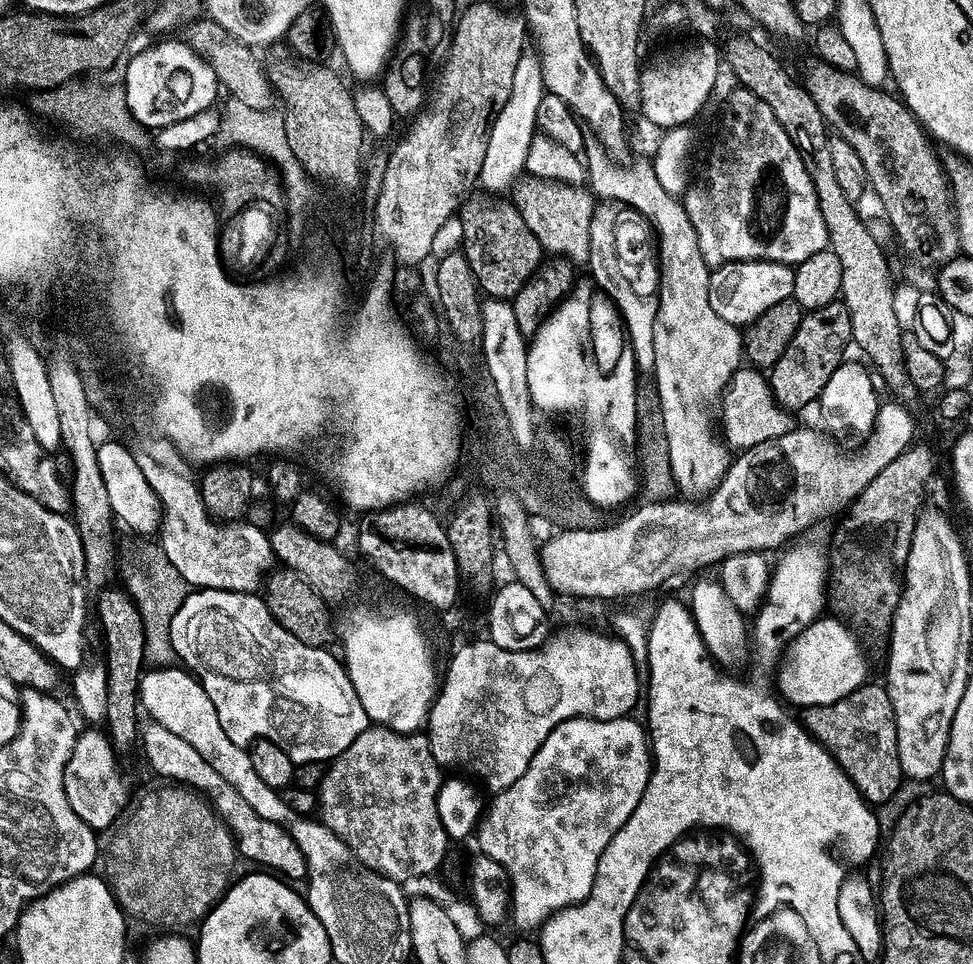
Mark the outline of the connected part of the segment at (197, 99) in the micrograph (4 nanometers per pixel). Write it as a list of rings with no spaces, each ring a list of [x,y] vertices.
[[[176,40],[138,53],[129,62],[122,85],[134,118],[147,130],[161,130],[209,111],[216,95],[222,92],[210,65],[187,42],[180,41],[179,44]]]

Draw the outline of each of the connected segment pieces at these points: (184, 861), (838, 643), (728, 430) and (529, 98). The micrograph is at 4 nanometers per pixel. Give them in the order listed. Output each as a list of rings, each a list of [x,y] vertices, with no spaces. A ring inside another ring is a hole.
[[[183,786],[160,787],[164,788],[150,793],[140,805],[136,804],[123,821],[124,829],[113,838],[108,848],[103,875],[117,902],[133,921],[168,928],[164,930],[184,930],[180,928],[199,925],[224,899],[234,880],[232,871],[238,861],[238,849],[232,831],[201,793]]]
[[[821,618],[791,641],[778,668],[778,692],[793,709],[832,706],[834,702],[840,702],[842,698],[854,694],[869,683],[868,660],[864,657],[864,648],[847,627],[849,625],[843,619]]]
[[[750,366],[740,369],[720,401],[727,445],[733,449],[738,448],[737,451],[745,452],[757,448],[764,442],[776,441],[793,431],[794,424],[787,417],[789,415],[776,403],[769,379],[759,369]]]
[[[536,54],[523,55],[518,62],[518,70],[515,71],[510,100],[497,118],[488,139],[489,150],[478,181],[479,187],[484,187],[488,191],[485,193],[511,193],[525,175],[527,155],[530,154],[531,144],[538,135],[538,110],[542,106],[542,98],[545,94],[540,57]]]

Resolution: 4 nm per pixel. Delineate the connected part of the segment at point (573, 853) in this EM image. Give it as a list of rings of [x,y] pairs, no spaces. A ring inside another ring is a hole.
[[[581,718],[579,720],[567,720],[565,724],[559,724],[550,734],[550,738],[546,738],[546,742],[538,750],[534,762],[530,762],[526,774],[522,774],[522,778],[518,778],[518,782],[514,782],[514,786],[510,786],[496,796],[493,799],[496,801],[492,804],[492,813],[489,811],[480,820],[478,825],[478,836],[480,834],[479,851],[483,855],[489,856],[494,862],[500,863],[507,872],[507,879],[510,881],[510,916],[512,920],[516,919],[517,926],[524,931],[521,933],[528,934],[531,928],[533,930],[541,929],[545,922],[550,917],[555,916],[556,913],[563,912],[566,908],[575,908],[576,905],[587,900],[589,894],[594,890],[594,882],[596,881],[602,854],[608,849],[612,839],[623,830],[626,822],[630,822],[634,810],[638,810],[652,777],[654,757],[650,747],[650,736],[645,725],[641,721],[639,724],[638,721],[632,719],[590,720]]]

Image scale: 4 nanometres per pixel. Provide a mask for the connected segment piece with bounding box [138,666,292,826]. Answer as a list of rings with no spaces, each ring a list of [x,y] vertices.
[[[160,666],[145,671],[140,681],[139,703],[149,712],[157,724],[166,726],[170,734],[178,734],[184,742],[189,742],[198,754],[202,754],[210,766],[218,771],[222,778],[238,790],[238,794],[254,810],[254,814],[268,819],[272,823],[288,826],[292,820],[292,808],[283,800],[281,793],[266,786],[254,770],[251,755],[241,745],[230,742],[226,730],[222,730],[220,713],[214,706],[211,695],[206,694],[203,684],[193,673],[180,666]]]

